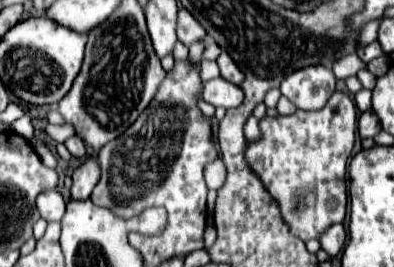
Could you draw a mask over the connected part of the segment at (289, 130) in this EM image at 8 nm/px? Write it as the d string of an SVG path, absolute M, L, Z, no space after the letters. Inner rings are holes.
M335 92L323 110L303 112L295 110L289 116L265 116L259 120L261 138L255 142L247 142L245 162L253 170L253 174L263 182L267 192L277 200L281 218L289 226L289 232L303 242L319 236L333 224L345 220L347 206L347 186L345 186L345 168L351 156L357 132L357 108L354 100L343 92Z

